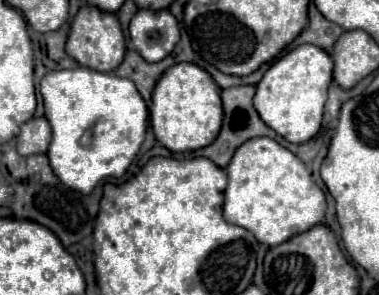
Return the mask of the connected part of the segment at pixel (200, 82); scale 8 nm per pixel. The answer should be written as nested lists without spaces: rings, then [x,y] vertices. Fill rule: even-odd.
[[[174,64],[158,80],[152,92],[150,124],[156,140],[172,152],[198,150],[214,142],[222,124],[220,88],[212,76],[196,64]]]

